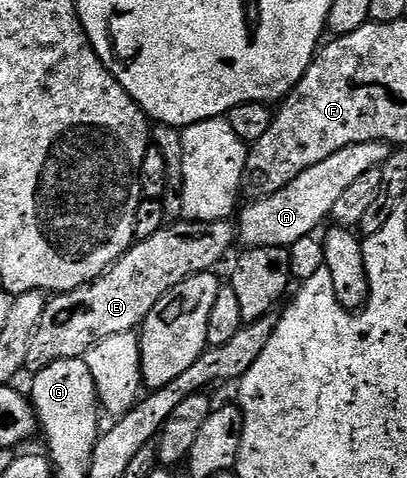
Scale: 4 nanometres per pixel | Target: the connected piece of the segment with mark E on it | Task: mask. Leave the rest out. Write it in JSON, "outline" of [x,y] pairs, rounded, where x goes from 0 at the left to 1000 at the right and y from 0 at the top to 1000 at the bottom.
{"outline":[[[526,460],[516,469],[484,464],[420,467],[403,473],[373,498],[337,504],[300,536],[283,546],[238,586],[197,603],[189,613],[162,611],[135,621],[101,676],[96,695],[66,736],[64,764],[76,780],[108,774],[140,753],[189,753],[209,747],[211,734],[236,724],[256,707],[275,699],[327,695],[364,665],[369,651],[393,632],[393,623],[410,619],[435,594],[455,594],[469,577],[486,577],[496,569],[533,563],[533,552],[565,527],[565,517],[580,502],[580,477],[565,460]]]}

